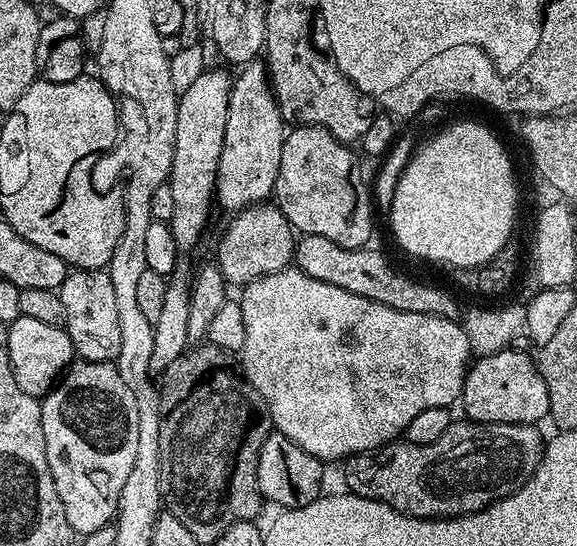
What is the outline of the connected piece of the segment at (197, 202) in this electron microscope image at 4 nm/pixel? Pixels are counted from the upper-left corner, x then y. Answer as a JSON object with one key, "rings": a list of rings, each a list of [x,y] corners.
{"rings":[[[207,67],[188,91],[178,99],[176,147],[168,182],[172,191],[172,211],[168,222],[179,254],[190,253],[202,241],[202,232],[210,221],[210,208],[216,205],[216,175],[220,167],[220,147],[224,147],[224,123],[228,123],[228,99],[231,74]]]}

